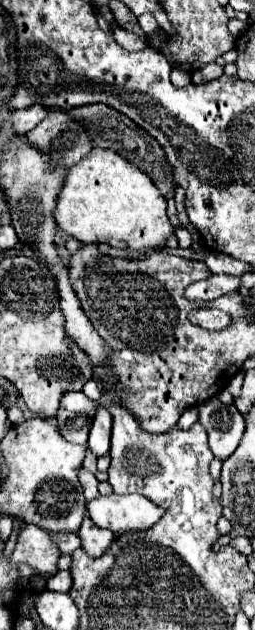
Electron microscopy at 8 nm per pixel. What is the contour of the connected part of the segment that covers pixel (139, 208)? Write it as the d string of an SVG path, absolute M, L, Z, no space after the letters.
M93 147L79 163L67 169L63 187L57 195L55 221L81 243L109 243L121 249L159 249L165 247L173 227L165 215L165 199L153 181L129 161L113 151Z

